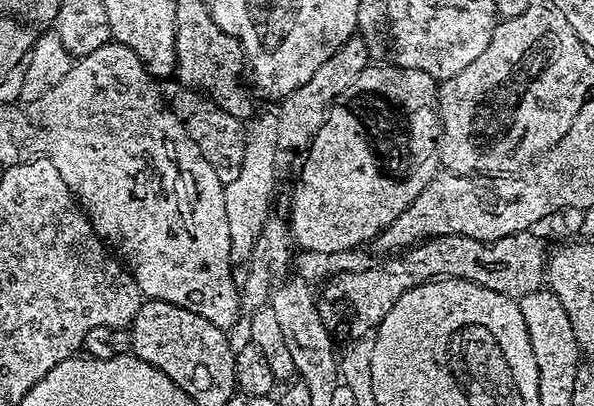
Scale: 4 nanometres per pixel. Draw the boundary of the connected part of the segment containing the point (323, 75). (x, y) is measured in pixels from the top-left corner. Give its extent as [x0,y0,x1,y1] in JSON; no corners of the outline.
[276,36,371,156]

